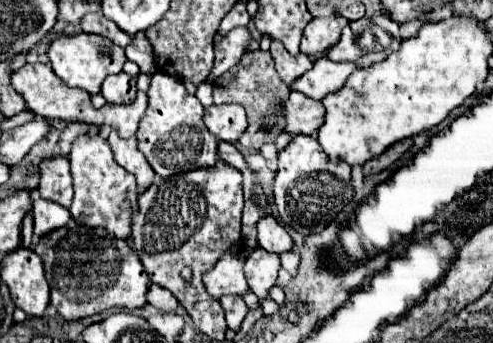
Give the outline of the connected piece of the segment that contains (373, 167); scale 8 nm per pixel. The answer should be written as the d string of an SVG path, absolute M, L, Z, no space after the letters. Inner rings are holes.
M406 138L402 142L396 142L394 146L390 146L390 150L386 150L386 154L382 154L382 156L366 162L364 164L364 174L370 176L370 174L378 174L378 172L390 168L410 146L412 146L412 138Z

